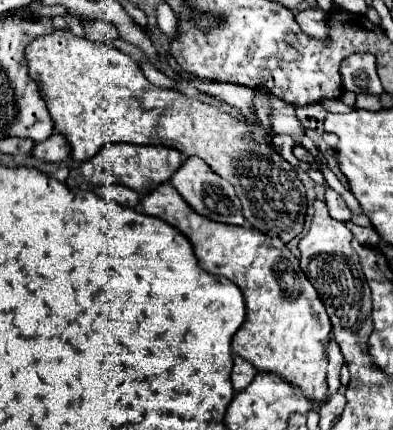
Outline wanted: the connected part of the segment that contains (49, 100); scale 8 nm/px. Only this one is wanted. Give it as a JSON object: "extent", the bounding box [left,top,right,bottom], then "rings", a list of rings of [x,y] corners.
{"extent":[26,29,308,243],"rings":[[[66,29],[34,39],[26,47],[26,61],[30,77],[36,81],[40,95],[46,101],[46,107],[54,121],[54,129],[62,133],[70,143],[74,161],[92,159],[94,153],[108,143],[174,147],[186,157],[190,155],[200,157],[212,167],[212,171],[216,171],[220,177],[224,177],[234,185],[234,191],[242,201],[244,217],[252,227],[262,229],[272,237],[280,237],[286,243],[296,235],[300,235],[308,205],[306,191],[294,167],[266,143],[266,133],[272,131],[272,115],[267,94],[259,91],[254,94],[252,100],[254,123],[238,121],[236,117],[226,113],[220,105],[198,101],[176,89],[162,89],[152,85],[140,71],[138,63],[126,53],[106,43],[94,43],[84,37],[76,37]]]}

